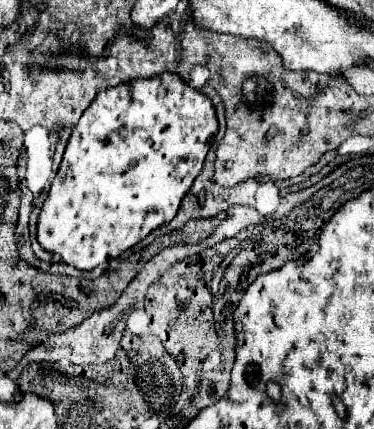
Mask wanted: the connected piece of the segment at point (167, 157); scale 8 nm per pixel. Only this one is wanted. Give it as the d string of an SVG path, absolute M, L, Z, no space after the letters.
M164 72L100 90L68 140L60 170L38 218L38 242L44 250L58 254L62 262L80 270L94 270L118 258L176 216L184 196L202 172L216 132L218 118L212 100L188 86L180 74Z

